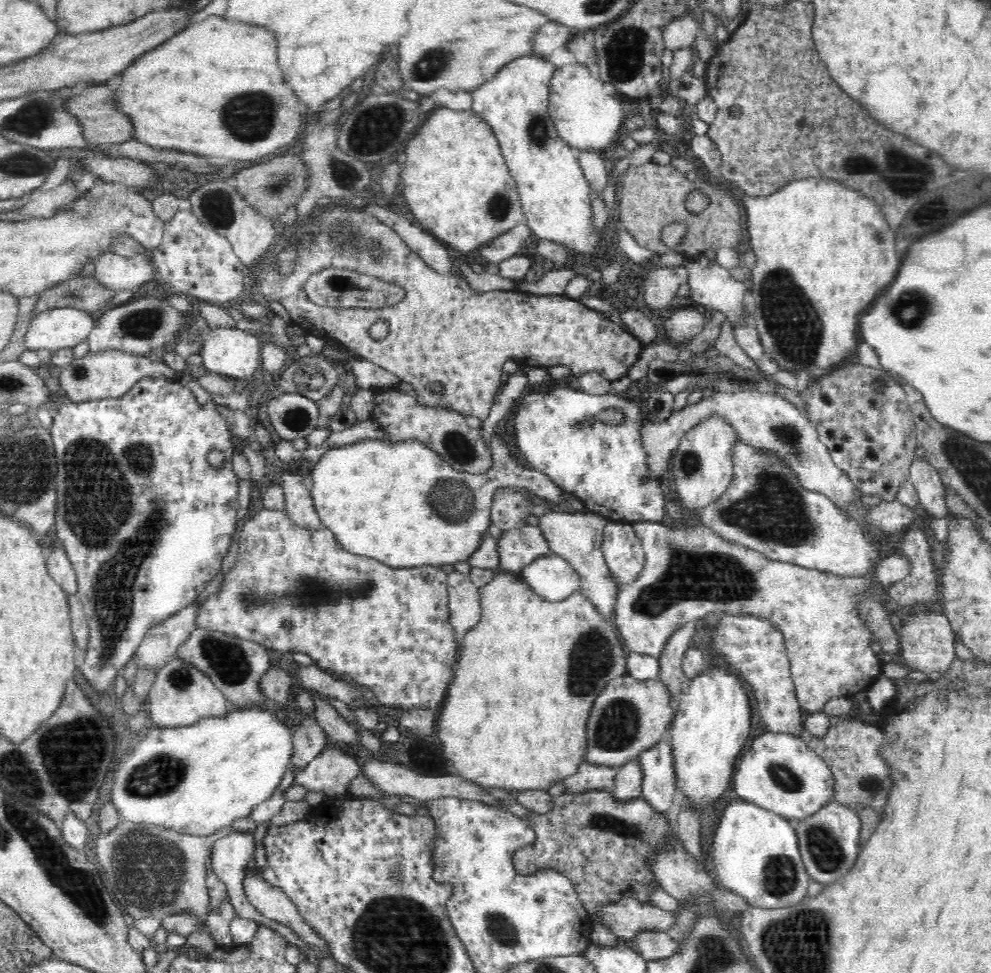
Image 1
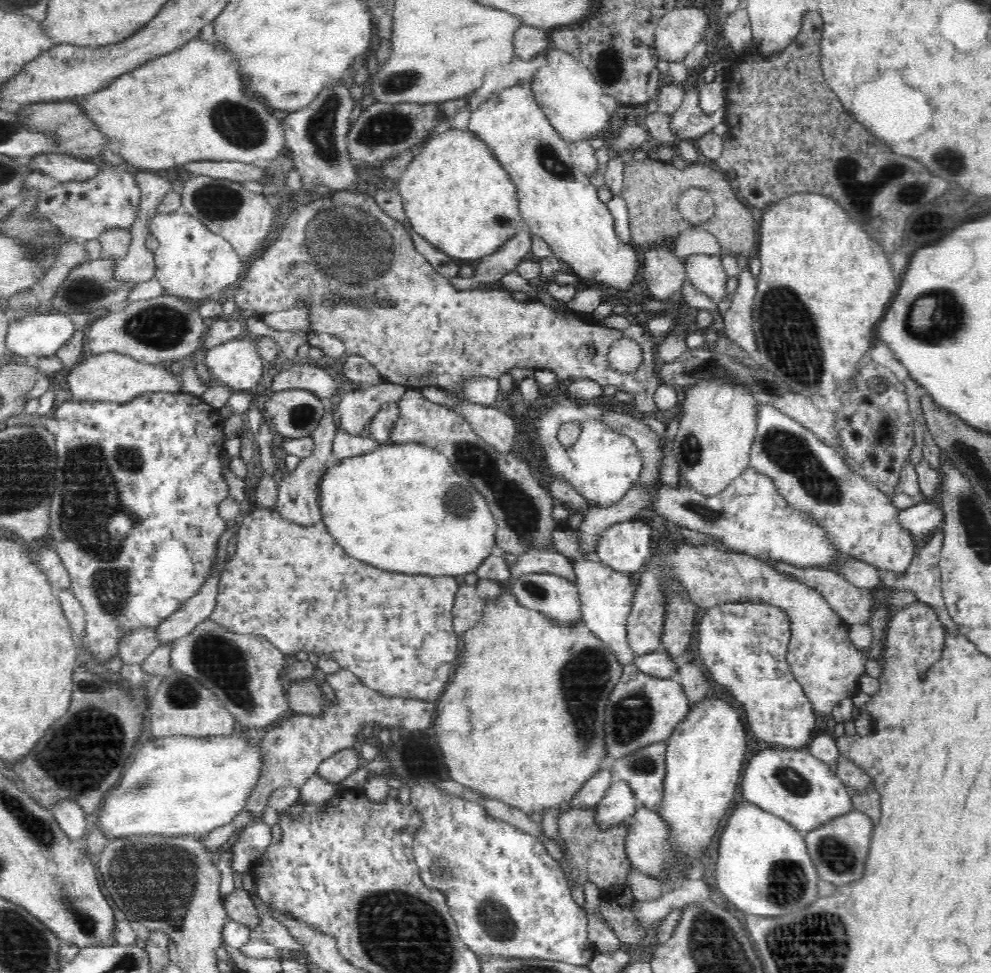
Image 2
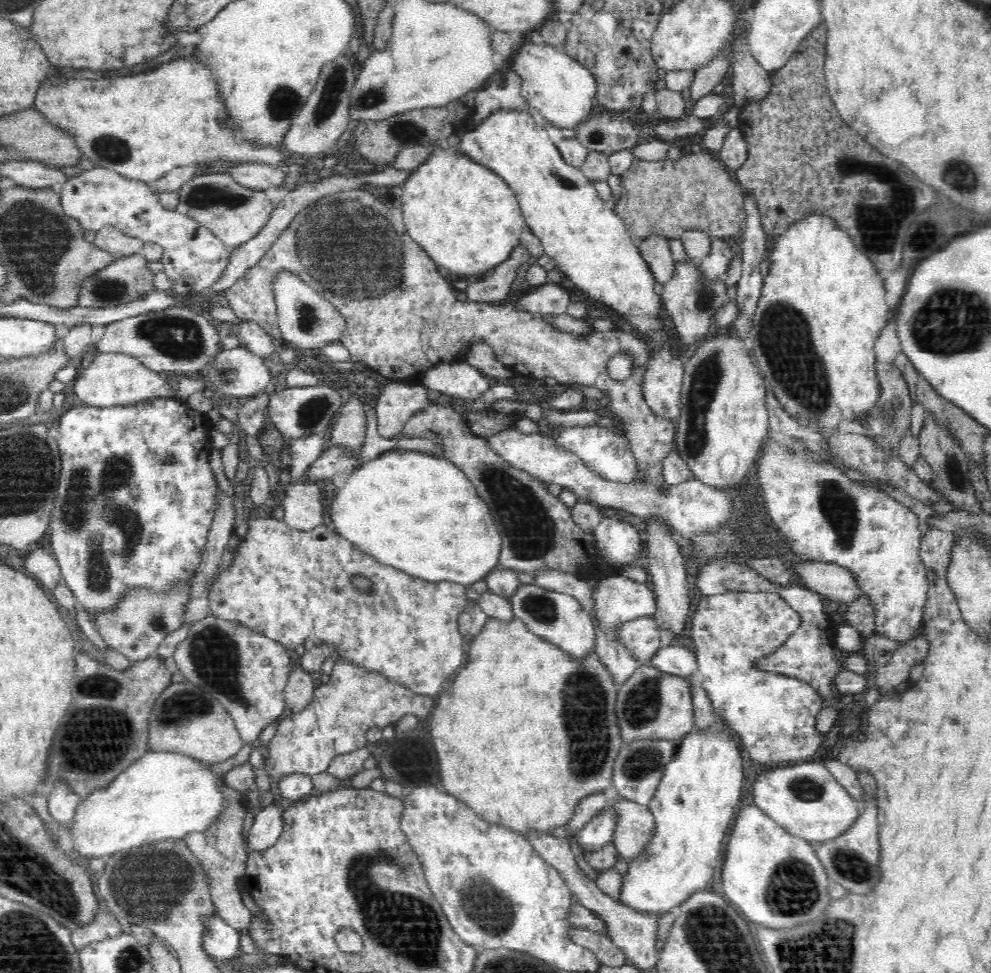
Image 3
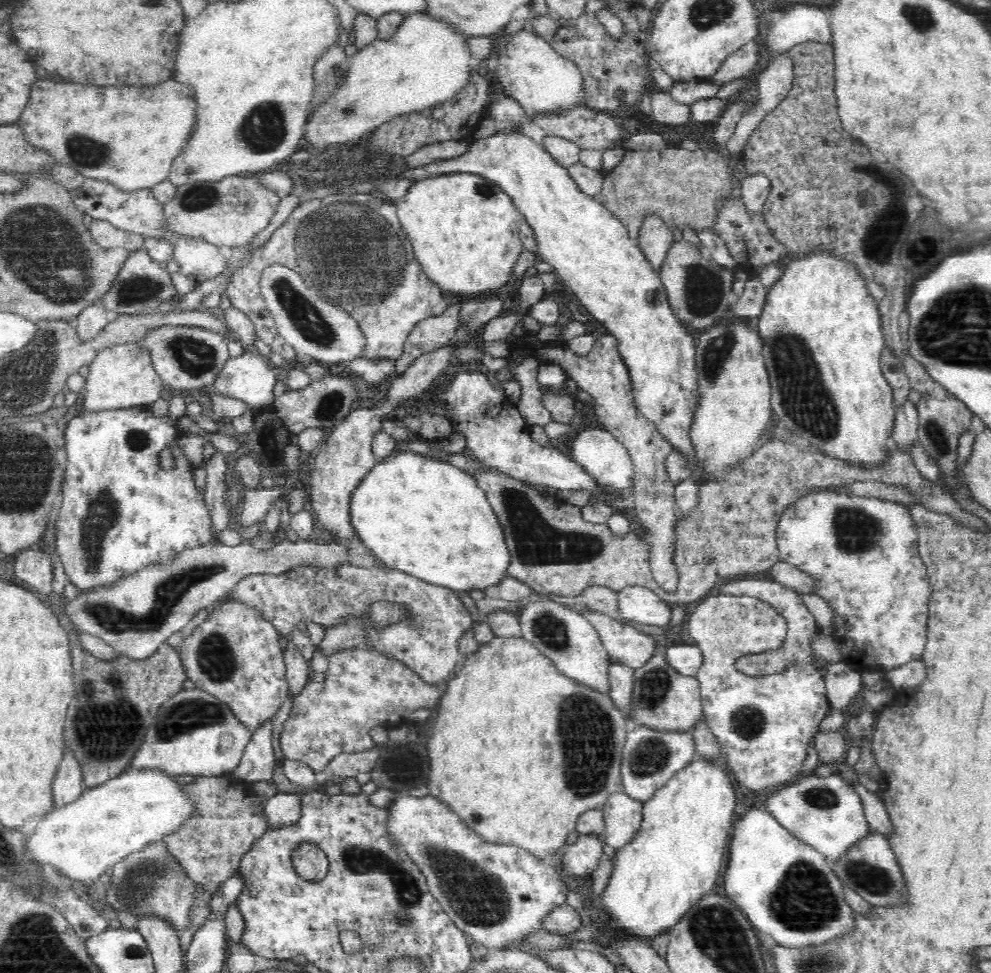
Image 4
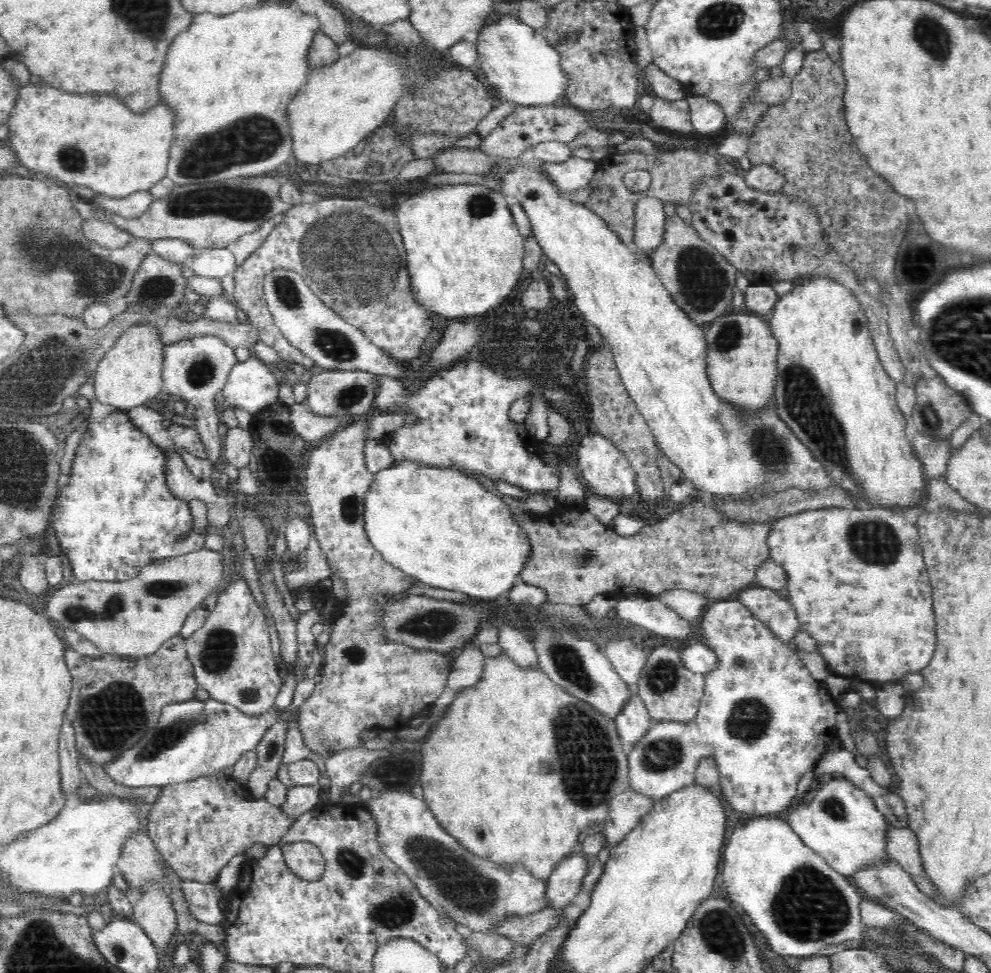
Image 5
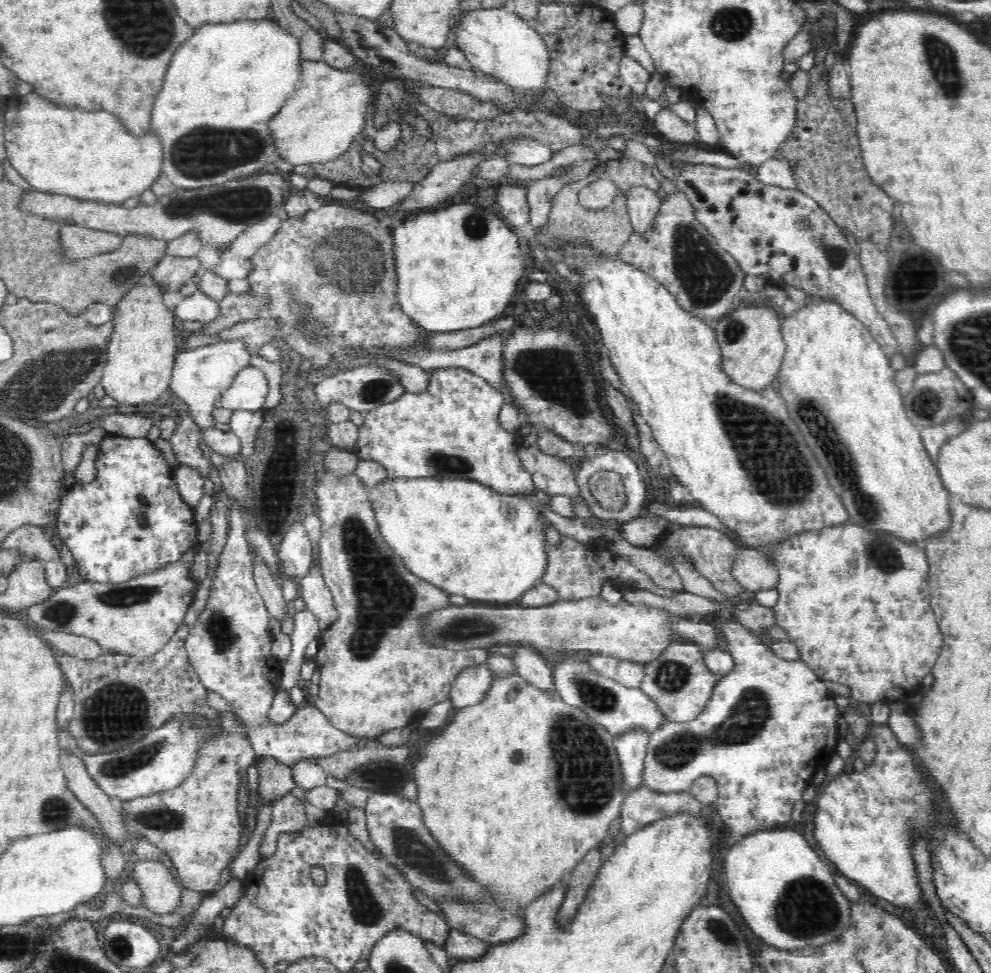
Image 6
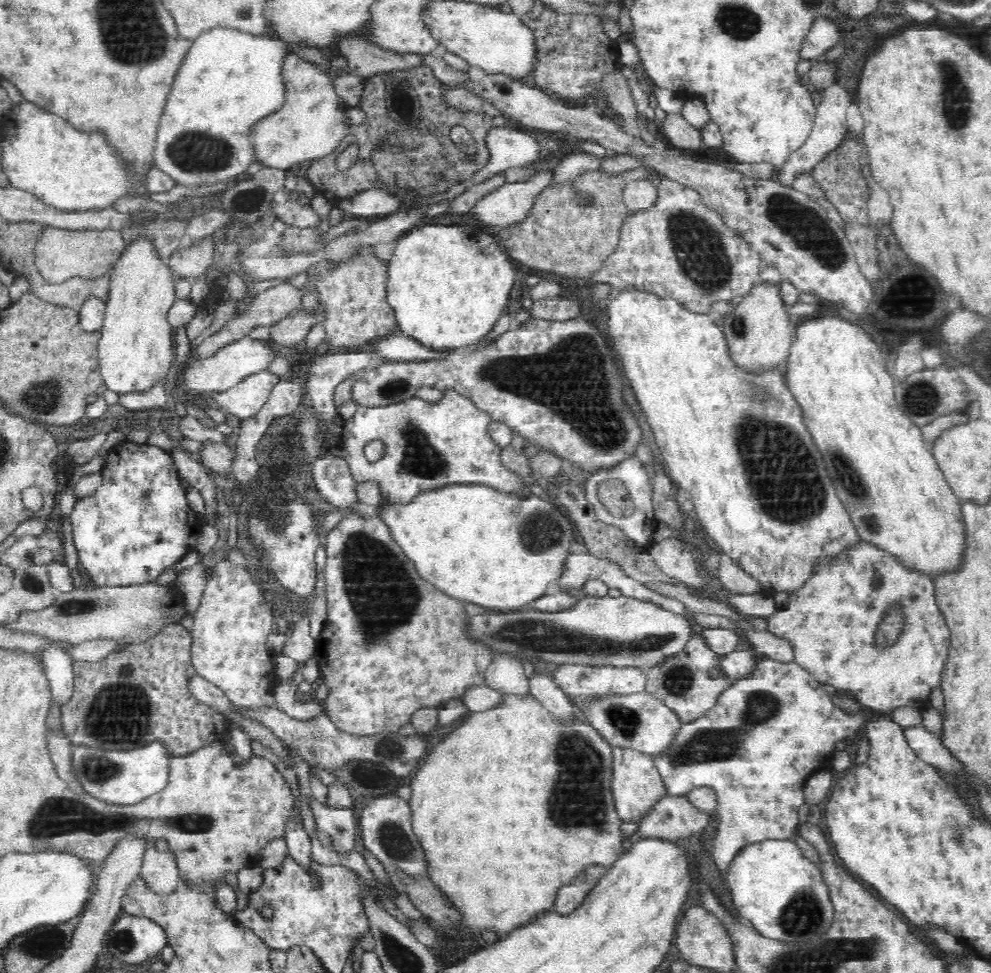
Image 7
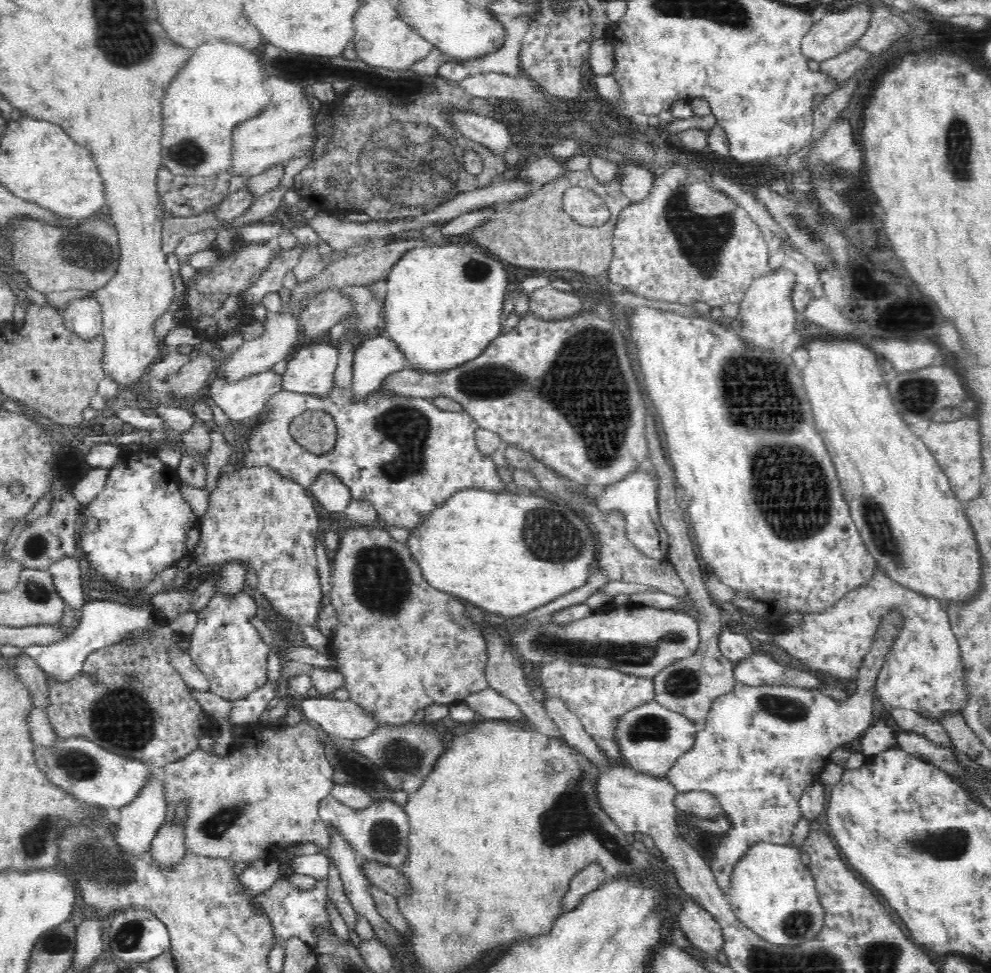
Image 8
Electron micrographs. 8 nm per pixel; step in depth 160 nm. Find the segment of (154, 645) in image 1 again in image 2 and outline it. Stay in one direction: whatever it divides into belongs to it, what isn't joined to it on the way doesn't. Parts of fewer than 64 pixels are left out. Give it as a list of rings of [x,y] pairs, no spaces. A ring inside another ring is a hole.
[[[215,561],[211,564],[209,574],[201,584],[201,590],[186,599],[174,614],[167,616],[158,625],[159,644],[171,644],[177,638],[190,634],[201,622],[209,619],[215,609],[218,585],[221,579]]]

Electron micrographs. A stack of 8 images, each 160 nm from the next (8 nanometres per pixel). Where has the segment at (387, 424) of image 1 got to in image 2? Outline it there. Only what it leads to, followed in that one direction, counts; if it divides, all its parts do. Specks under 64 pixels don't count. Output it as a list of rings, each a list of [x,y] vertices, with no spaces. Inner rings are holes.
[[[408,389],[397,401],[399,410],[398,418],[391,426],[387,443],[408,444],[412,442],[416,445],[428,446],[428,449],[436,450],[444,454],[445,458],[452,463],[453,469],[458,474],[468,477],[471,484],[478,494],[485,497],[491,510],[492,516],[496,521],[496,542],[495,551],[499,554],[506,552],[514,556],[522,556],[526,552],[535,549],[532,546],[552,546],[550,532],[556,530],[556,522],[552,518],[552,508],[554,508],[554,498],[550,496],[550,491],[542,488],[538,480],[530,474],[528,463],[520,462],[518,458],[509,454],[500,454],[496,448],[487,444],[485,440],[470,427],[470,423],[454,410],[444,405],[436,404],[422,396],[420,390]]]

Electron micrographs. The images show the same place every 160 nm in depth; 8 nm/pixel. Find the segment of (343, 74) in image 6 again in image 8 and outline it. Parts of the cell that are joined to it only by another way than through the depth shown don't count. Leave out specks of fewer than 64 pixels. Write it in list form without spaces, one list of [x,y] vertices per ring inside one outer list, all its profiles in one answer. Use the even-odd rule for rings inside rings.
[[[266,77],[262,82],[268,93],[268,104],[261,112],[240,122],[229,139],[228,170],[232,176],[244,176],[245,179],[263,173],[268,166],[276,162],[286,162],[290,156],[300,154],[306,146],[315,144],[312,139],[313,116],[309,102],[304,97],[306,89],[292,84],[286,79]]]

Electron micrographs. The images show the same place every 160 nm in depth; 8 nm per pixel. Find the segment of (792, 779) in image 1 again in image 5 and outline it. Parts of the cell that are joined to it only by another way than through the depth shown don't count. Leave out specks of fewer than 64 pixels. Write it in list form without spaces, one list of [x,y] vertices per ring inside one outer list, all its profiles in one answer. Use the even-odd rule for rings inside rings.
[[[831,779],[822,784],[808,805],[798,803],[787,822],[804,844],[820,854],[827,864],[844,876],[859,876],[868,869],[892,866],[892,828],[886,816],[874,804],[872,796],[848,779]]]

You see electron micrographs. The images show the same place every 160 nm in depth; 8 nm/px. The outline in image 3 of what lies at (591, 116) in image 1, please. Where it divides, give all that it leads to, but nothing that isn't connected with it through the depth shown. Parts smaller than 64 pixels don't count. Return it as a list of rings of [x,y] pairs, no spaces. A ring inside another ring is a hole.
[[[524,44],[514,58],[514,62],[508,62],[511,74],[519,80],[521,96],[529,106],[544,117],[548,125],[558,129],[574,129],[582,125],[592,114],[594,97],[596,96],[596,79],[593,74],[582,66],[577,59],[568,56],[564,50],[552,45],[536,46],[536,44]]]

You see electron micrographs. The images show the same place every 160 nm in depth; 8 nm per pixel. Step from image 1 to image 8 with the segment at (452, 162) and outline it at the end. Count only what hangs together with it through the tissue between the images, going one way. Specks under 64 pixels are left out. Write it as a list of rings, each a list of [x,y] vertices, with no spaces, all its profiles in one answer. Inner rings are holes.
[[[458,244],[458,245],[446,245],[443,247],[436,248],[426,247],[423,249],[416,249],[407,252],[406,256],[402,260],[397,262],[395,268],[392,269],[391,273],[388,275],[387,295],[384,300],[384,307],[382,308],[382,322],[384,322],[385,324],[381,326],[378,333],[384,336],[384,338],[388,338],[398,348],[398,350],[400,350],[400,353],[405,357],[406,361],[408,361],[408,365],[410,365],[410,370],[412,370],[413,373],[428,374],[429,376],[438,376],[438,374],[450,374],[452,370],[459,369],[464,365],[467,365],[469,362],[478,359],[488,349],[488,346],[491,346],[492,342],[496,341],[501,336],[501,316],[503,312],[503,302],[505,300],[504,293],[506,292],[506,286],[508,286],[508,277],[506,271],[502,267],[502,264],[496,262],[494,258],[492,258],[488,254],[485,254],[485,252],[481,252],[480,249],[472,248],[472,245]]]

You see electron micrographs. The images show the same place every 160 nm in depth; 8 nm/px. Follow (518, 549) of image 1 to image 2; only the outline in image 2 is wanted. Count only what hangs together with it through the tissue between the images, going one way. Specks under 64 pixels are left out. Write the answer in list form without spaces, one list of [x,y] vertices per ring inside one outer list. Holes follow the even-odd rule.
[[[532,549],[530,552],[518,556],[516,562],[509,567],[511,577],[514,580],[518,580],[524,574],[546,572],[568,578],[570,581],[574,581],[575,585],[576,575],[574,574],[573,564],[569,561],[569,558],[560,552],[548,549],[538,551]]]

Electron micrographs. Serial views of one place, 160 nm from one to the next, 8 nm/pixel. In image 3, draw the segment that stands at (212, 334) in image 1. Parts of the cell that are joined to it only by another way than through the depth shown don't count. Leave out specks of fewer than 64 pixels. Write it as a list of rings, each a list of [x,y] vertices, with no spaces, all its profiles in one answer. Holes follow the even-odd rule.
[[[246,348],[222,349],[206,369],[204,378],[213,390],[238,398],[260,394],[271,380],[264,359]]]

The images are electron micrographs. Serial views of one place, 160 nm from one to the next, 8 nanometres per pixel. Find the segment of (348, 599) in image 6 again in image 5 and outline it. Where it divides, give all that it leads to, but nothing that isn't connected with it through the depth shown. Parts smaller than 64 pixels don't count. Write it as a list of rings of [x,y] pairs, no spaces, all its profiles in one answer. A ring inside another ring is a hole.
[[[369,415],[362,418],[363,420],[357,423],[337,430],[332,438],[319,441],[312,446],[310,460],[306,466],[306,492],[315,533],[322,554],[328,561],[330,575],[340,578],[346,586],[344,606],[332,616],[330,638],[324,647],[324,662],[319,670],[322,680],[299,708],[299,729],[306,746],[317,754],[320,754],[320,749],[316,748],[320,738],[327,738],[327,742],[335,742],[335,750],[341,751],[358,747],[356,738],[360,732],[370,729],[381,732],[404,728],[424,706],[436,702],[452,672],[452,662],[455,662],[454,658],[444,656],[439,651],[418,649],[395,640],[392,642],[390,634],[387,634],[387,610],[398,601],[413,596],[410,595],[410,590],[420,580],[386,562],[370,542],[365,526],[365,498],[374,475],[368,472],[364,465],[364,426],[367,426]]]

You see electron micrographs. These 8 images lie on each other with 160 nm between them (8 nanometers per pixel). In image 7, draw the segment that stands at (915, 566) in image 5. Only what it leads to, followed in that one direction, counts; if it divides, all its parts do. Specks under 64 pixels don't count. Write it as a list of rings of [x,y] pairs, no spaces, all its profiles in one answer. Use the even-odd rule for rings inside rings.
[[[862,542],[859,549],[852,552],[850,561],[846,562],[846,564],[834,565],[832,569],[822,570],[822,574],[818,574],[818,578],[812,578],[812,586],[806,586],[802,593],[795,594],[794,597],[789,596],[789,598],[788,606],[777,610],[777,613],[767,620],[767,631],[778,638],[788,641],[790,645],[792,645],[794,663],[800,666],[801,669],[808,671],[808,673],[812,675],[812,678],[819,684],[830,684],[836,689],[846,690],[864,707],[887,713],[892,712],[895,708],[902,708],[902,706],[910,706],[910,708],[923,710],[929,704],[932,691],[934,689],[942,690],[942,682],[943,678],[946,677],[947,662],[949,661],[951,648],[951,630],[936,600],[935,583],[930,577],[916,576],[916,573],[905,572],[904,569],[900,568],[896,560],[892,560],[892,557],[888,556],[888,553],[884,553],[884,551],[878,550],[866,542]],[[896,604],[903,606],[905,610],[906,624],[904,625],[902,636],[900,636],[900,640],[896,642],[896,646],[891,646],[890,648],[886,648],[886,650],[882,650],[882,652],[878,652],[878,650],[872,646],[874,632],[876,632],[876,628],[878,628],[878,622],[880,622],[882,614],[884,614],[890,606]]]

